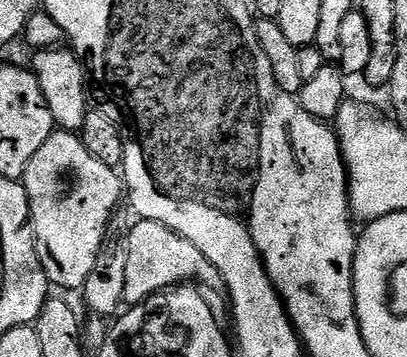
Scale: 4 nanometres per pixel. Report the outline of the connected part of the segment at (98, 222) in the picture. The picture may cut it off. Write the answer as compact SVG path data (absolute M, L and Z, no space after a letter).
M56 129L46 145L42 145L42 149L30 157L30 165L26 165L22 182L28 194L28 208L32 214L30 226L32 234L36 236L36 252L49 284L53 288L65 287L68 291L79 292L86 277L90 277L94 270L94 261L98 257L98 249L102 249L106 225L121 206L121 176L113 168L102 165L98 157L94 157L94 153L90 153L90 149L86 149L80 140L79 134Z

